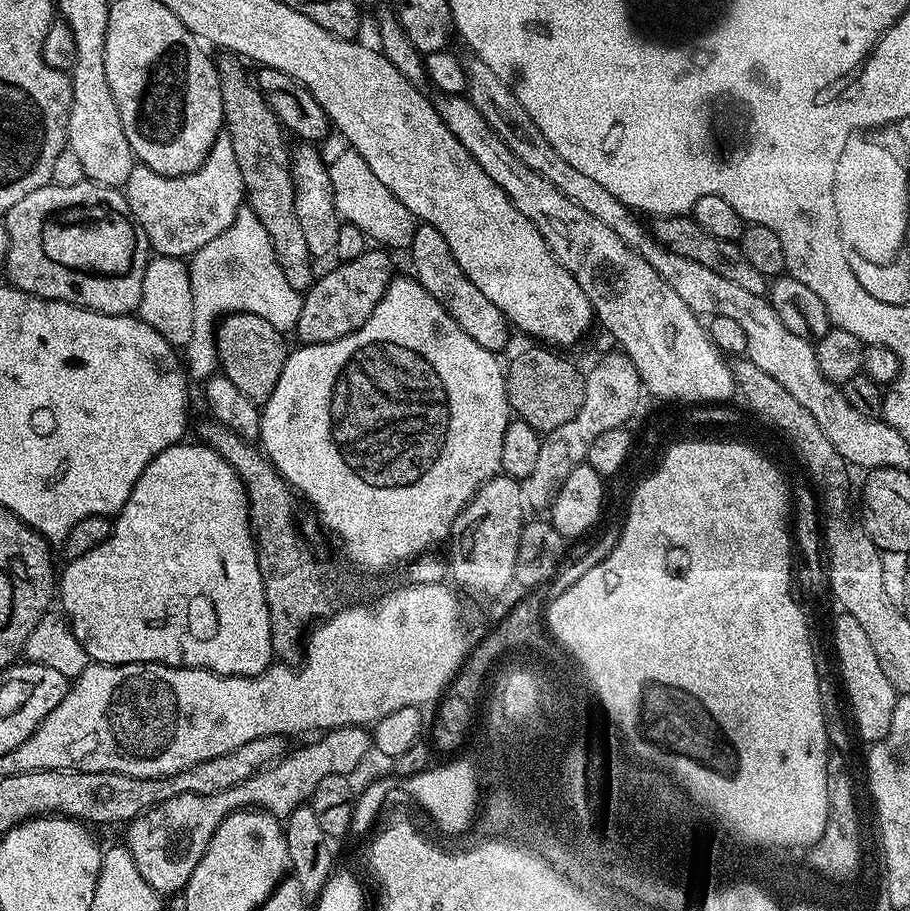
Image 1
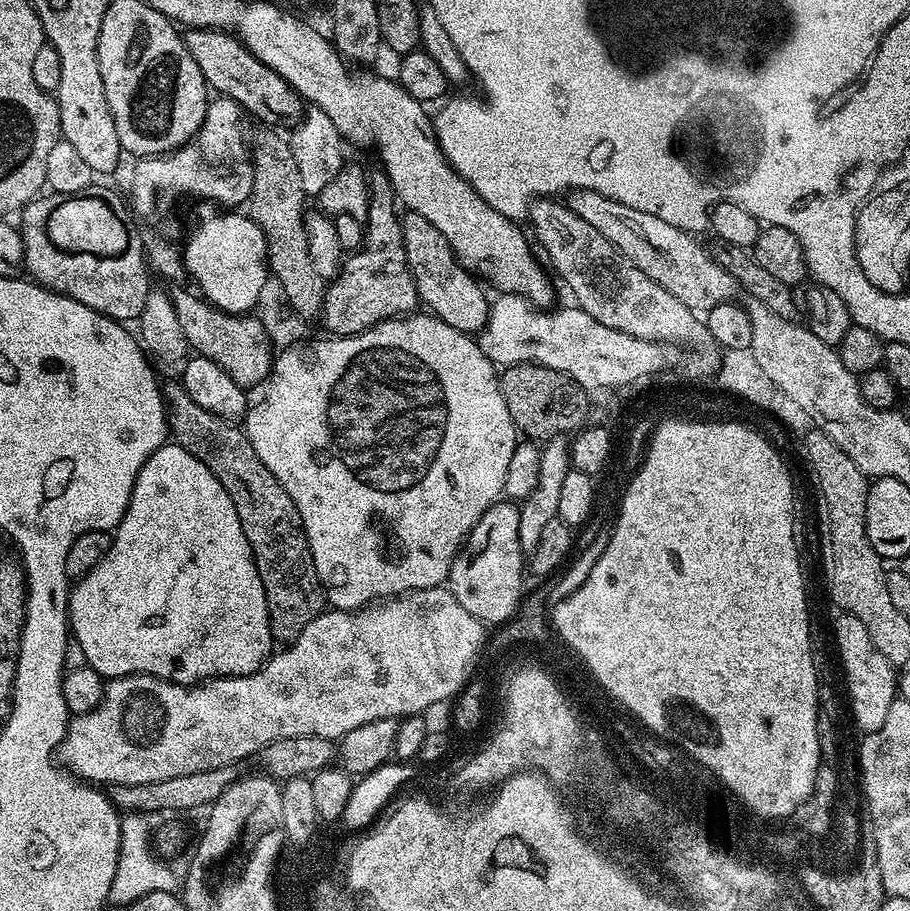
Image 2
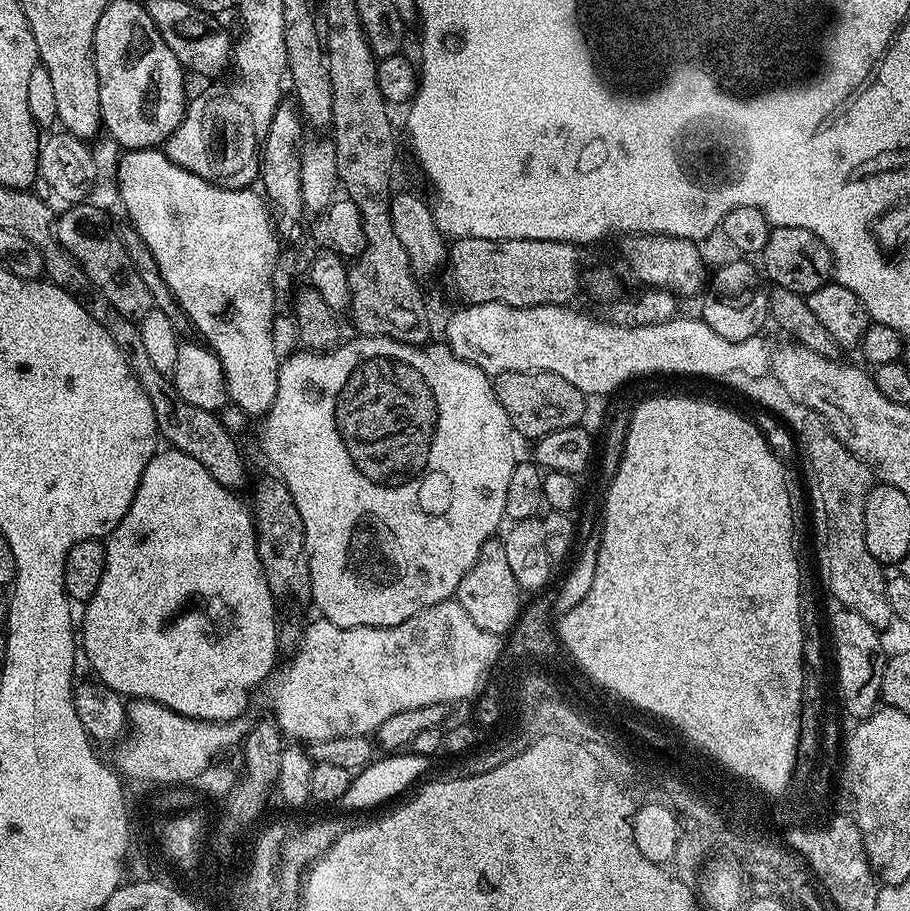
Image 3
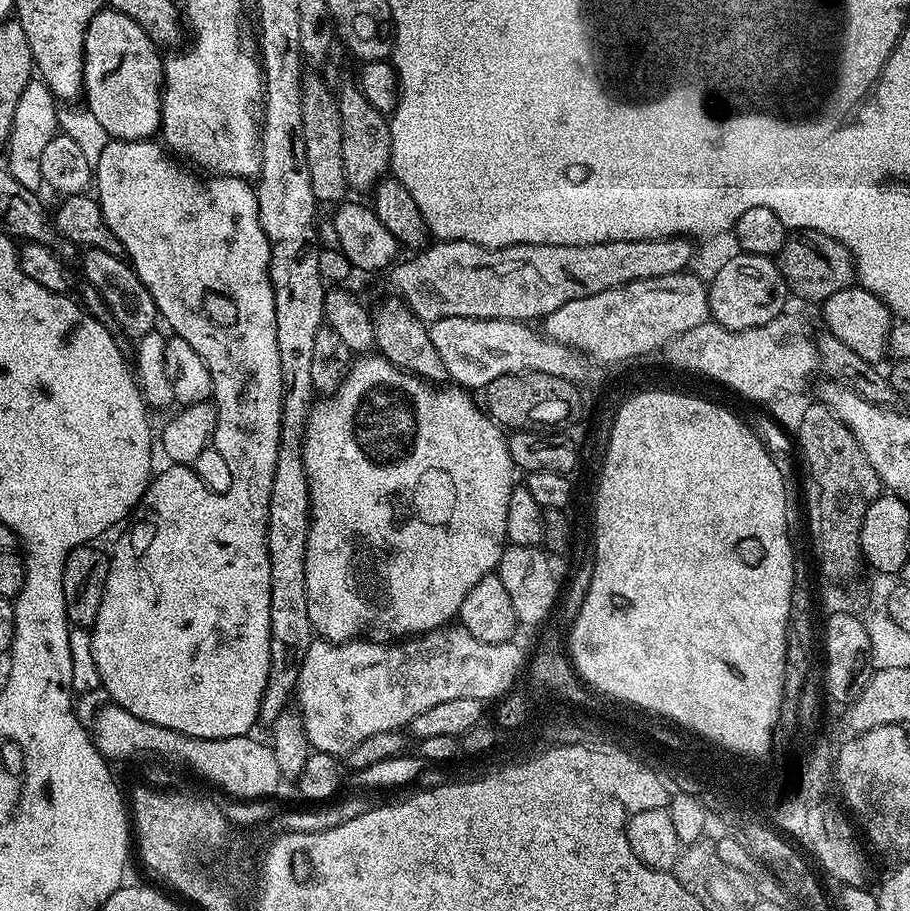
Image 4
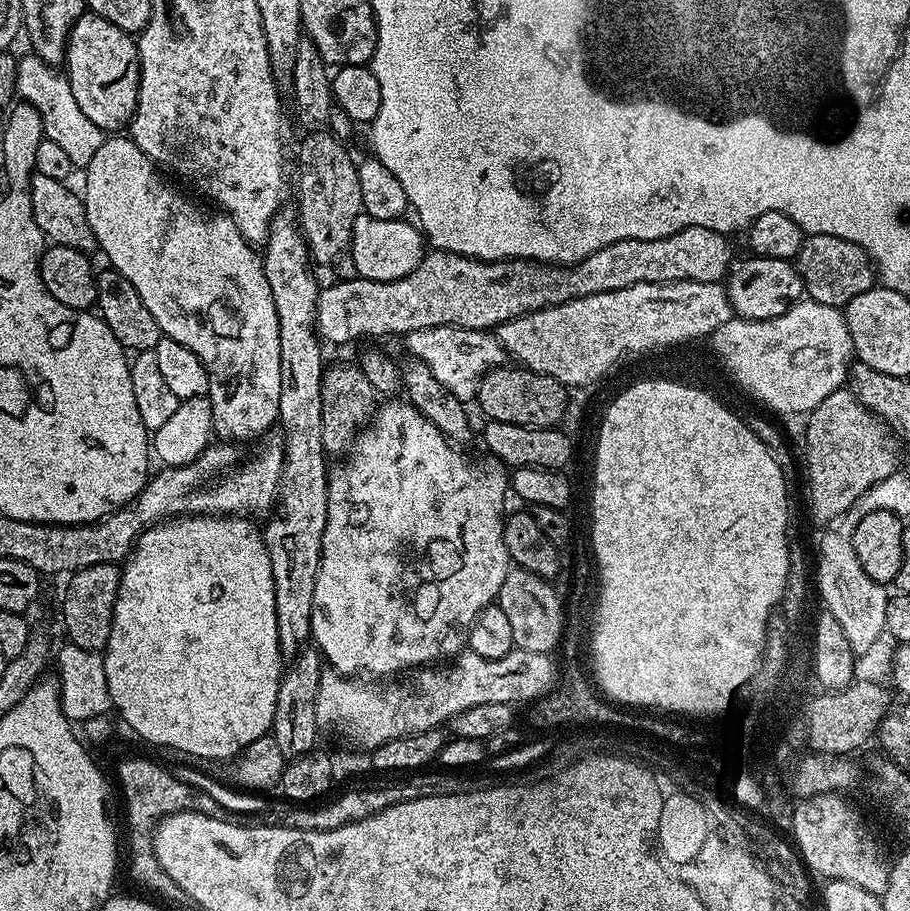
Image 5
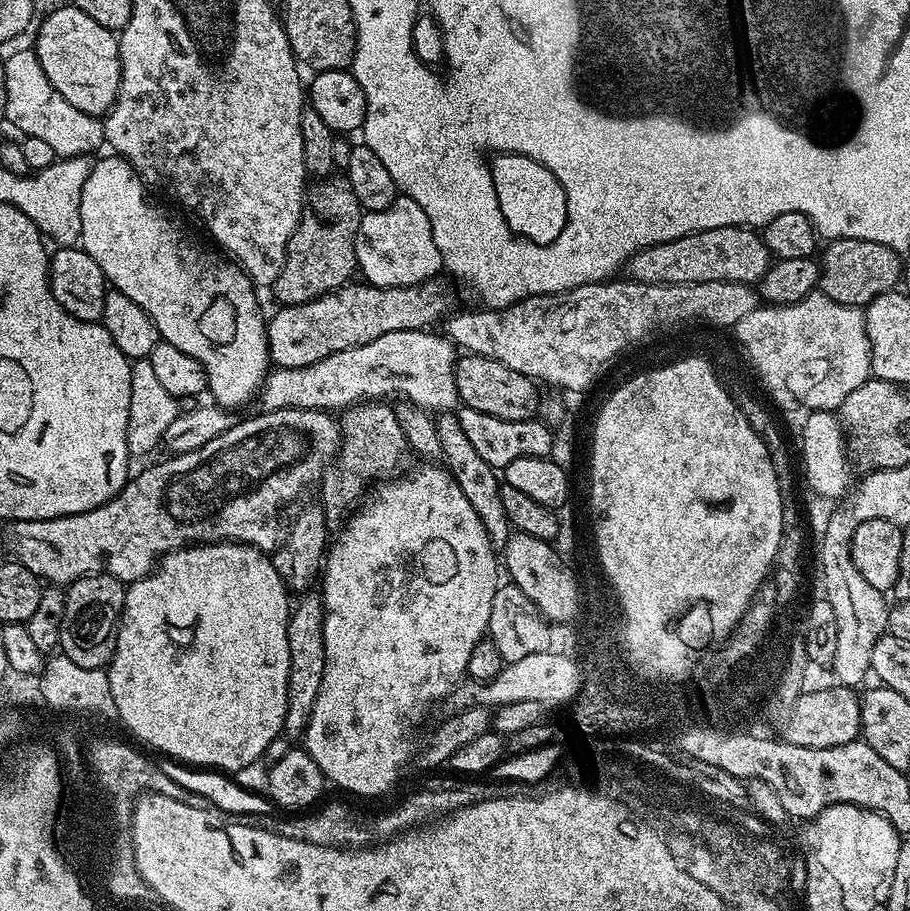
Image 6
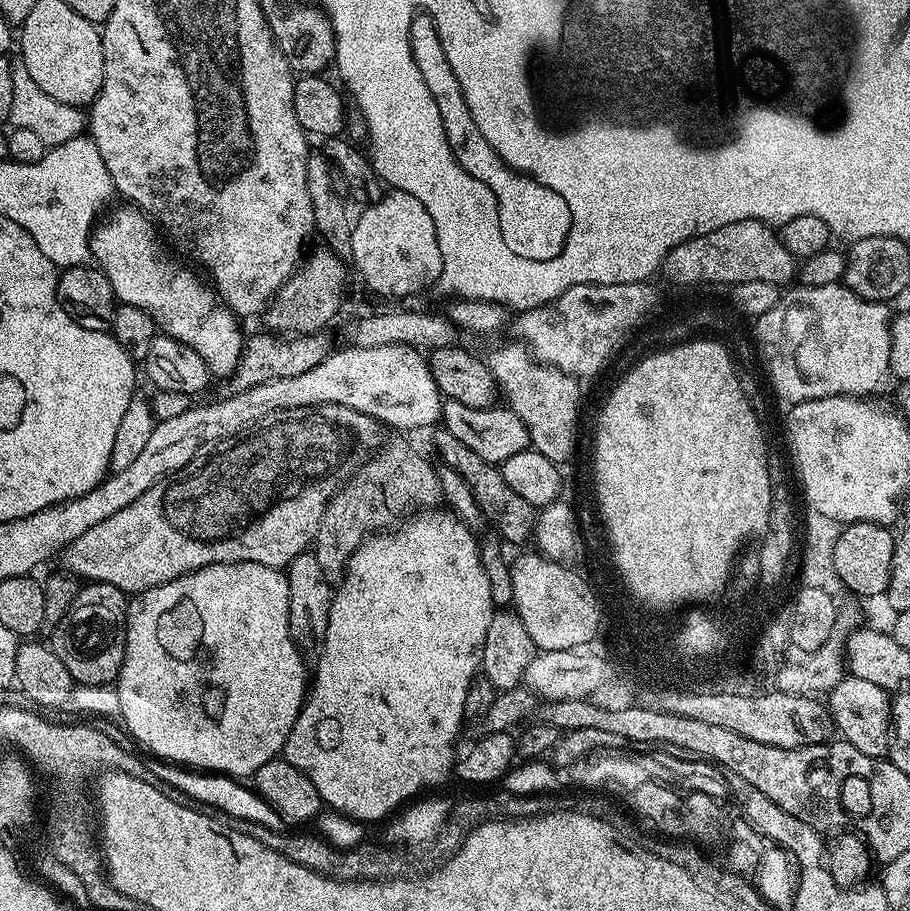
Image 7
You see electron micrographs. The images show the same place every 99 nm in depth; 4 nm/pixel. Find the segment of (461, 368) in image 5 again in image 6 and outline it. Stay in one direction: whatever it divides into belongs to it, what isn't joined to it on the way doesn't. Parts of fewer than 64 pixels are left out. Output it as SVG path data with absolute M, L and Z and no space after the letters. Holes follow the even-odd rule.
M398 330L390 334L382 334L382 338L374 338L374 342L363 344L362 346L354 346L350 350L342 350L338 354L330 354L330 358L322 358L318 362L314 362L305 368L277 368L273 367L268 375L264 378L264 386L258 393L259 407L265 412L276 412L279 408L319 408L321 410L343 410L352 404L359 404L366 400L383 401L385 398L403 398L420 409L425 409L432 414L448 414L460 404L460 395L458 394L458 386L456 385L456 361L458 359L458 349L447 335L441 334L436 330Z

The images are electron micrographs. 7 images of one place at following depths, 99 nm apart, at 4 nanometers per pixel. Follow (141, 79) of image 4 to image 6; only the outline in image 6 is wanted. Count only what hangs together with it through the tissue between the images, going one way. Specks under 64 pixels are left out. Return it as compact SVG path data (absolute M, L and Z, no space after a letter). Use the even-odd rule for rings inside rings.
M70 2L65 3L65 8L56 8L35 29L36 43L34 49L42 70L49 78L54 90L62 94L66 101L75 109L85 111L86 114L100 118L107 113L116 101L116 91L120 85L120 41L113 29L101 26L82 10L78 10Z

